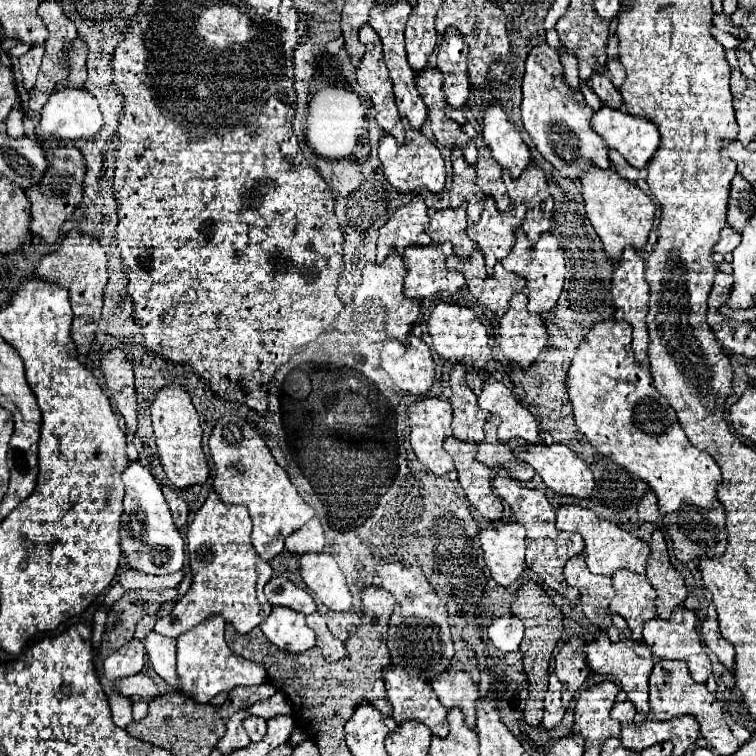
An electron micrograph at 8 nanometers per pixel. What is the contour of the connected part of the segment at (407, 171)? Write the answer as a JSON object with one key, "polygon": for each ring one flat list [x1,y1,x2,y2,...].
{"polygon":[[406,130,406,142,402,146,396,144,396,140,386,134,380,140,380,160,384,168,386,180,400,192,412,192,416,188,428,188,430,192,438,194,446,186,446,170,444,170,444,160,438,152,438,148,420,132,420,130]]}

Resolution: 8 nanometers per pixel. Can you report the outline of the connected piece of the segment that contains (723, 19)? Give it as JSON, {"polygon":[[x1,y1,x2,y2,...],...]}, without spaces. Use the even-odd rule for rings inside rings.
{"polygon":[[716,14,712,22,714,22,714,26,716,26,716,28,720,28,722,32,728,32,728,34,732,34,732,36,736,36,736,38,746,38,746,34,744,34,742,30,738,30,738,28,734,28,734,26,732,26,732,22,730,22,730,16,728,16,728,14]]}

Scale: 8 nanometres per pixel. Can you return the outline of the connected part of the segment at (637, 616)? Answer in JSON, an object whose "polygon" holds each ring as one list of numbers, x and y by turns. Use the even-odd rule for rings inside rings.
{"polygon":[[618,570,612,576,616,596,610,602,610,612,620,614,632,632,632,638,642,642,644,622,656,618,656,590,644,574]]}

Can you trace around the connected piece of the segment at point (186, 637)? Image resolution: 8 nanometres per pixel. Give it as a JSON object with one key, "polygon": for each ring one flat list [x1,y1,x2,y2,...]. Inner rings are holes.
{"polygon":[[210,616,196,628,180,634,178,642,178,664,176,674,180,680,180,688,186,696,196,702,210,702,220,692,230,692,236,686,258,686,266,682,266,670,262,664,244,660,230,652,224,642,224,618]]}

